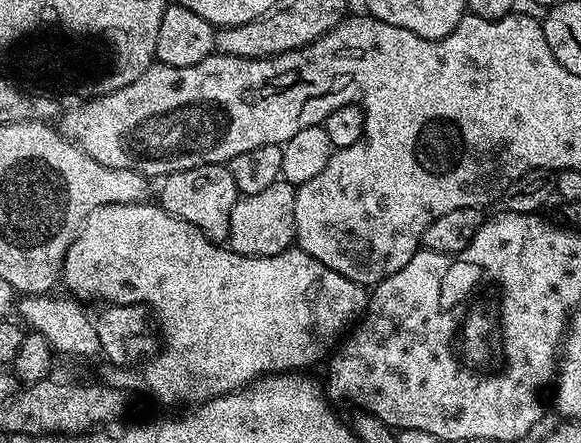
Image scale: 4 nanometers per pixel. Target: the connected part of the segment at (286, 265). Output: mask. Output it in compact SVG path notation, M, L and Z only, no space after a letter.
M139 200L124 204L107 204L90 213L68 248L66 259L62 262L60 282L63 287L66 285L71 290L69 293L78 300L99 298L99 303L102 304L124 304L125 306L141 304L149 308L152 314L152 309L154 309L154 314L158 317L158 326L162 329L162 351L143 368L142 386L156 401L163 402L166 406L193 408L202 402L231 394L234 390L241 390L249 386L255 378L261 378L267 374L305 371L310 368L306 366L316 365L322 357L325 359L339 345L347 327L357 323L365 315L368 301L367 287L348 280L348 276L340 276L340 272L332 272L332 268L320 264L320 260L308 256L303 250L291 248L276 256L260 256L259 258L244 256L225 245L213 242L208 236L204 236L204 232L200 232L200 228L188 224L188 220L180 220L163 210L161 206L147 202Z

